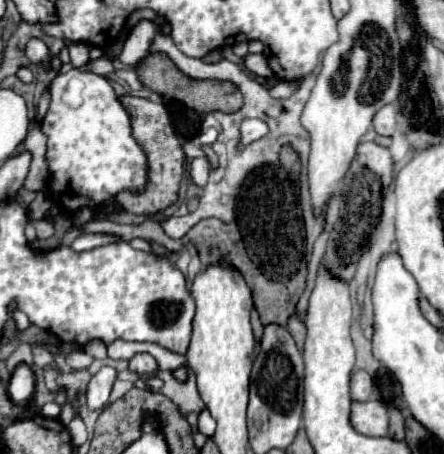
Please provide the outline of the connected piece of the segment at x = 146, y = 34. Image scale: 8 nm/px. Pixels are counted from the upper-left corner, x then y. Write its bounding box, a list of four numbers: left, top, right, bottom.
[119,20,155,64]

